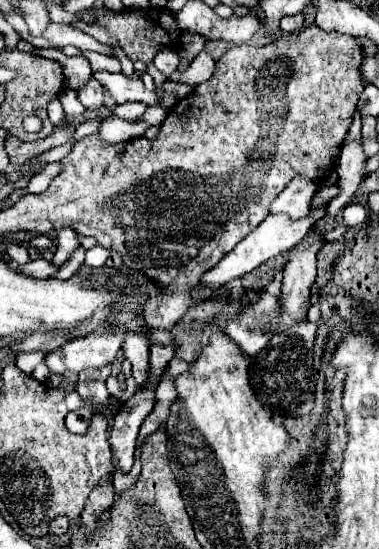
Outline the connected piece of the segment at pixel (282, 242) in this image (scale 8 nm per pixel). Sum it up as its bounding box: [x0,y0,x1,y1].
[198,202,330,288]

